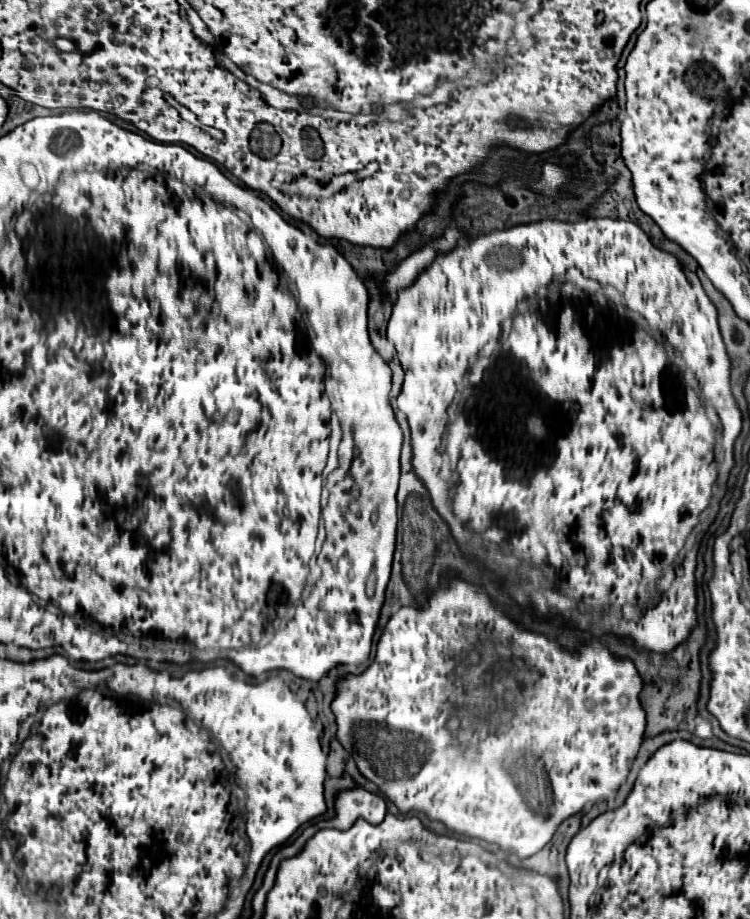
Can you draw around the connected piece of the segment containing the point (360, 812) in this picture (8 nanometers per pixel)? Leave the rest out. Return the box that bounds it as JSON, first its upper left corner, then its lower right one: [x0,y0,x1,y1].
[315,787,385,829]

